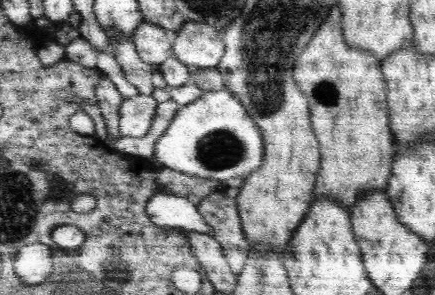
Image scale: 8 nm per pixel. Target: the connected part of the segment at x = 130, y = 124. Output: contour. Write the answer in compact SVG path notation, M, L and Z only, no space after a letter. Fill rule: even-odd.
M146 94L124 99L120 107L120 134L125 137L145 137L152 128L157 111L157 101Z

